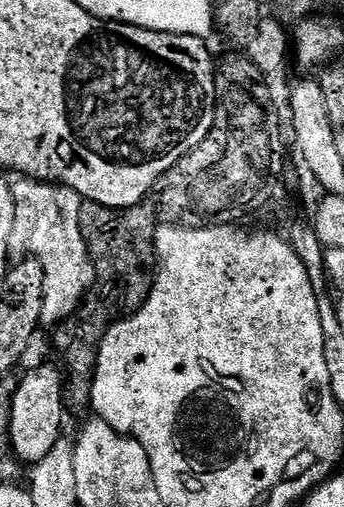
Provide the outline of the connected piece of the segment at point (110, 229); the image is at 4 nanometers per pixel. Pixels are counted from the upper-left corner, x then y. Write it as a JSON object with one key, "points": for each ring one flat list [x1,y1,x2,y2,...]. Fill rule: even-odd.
{"points":[[84,201,81,208,81,232,87,245,87,256,90,262,95,265,95,282,88,290,78,310,66,318,64,322,54,327,55,350,63,357,63,362,67,365,65,369,66,377,83,392,90,391,91,380,95,373,95,359,99,343,107,335,107,329,114,322,130,315,132,312,140,310,144,302,151,294,151,286,155,282,155,272,157,269,157,259,155,256,155,232,157,229,157,215,155,207,150,201,138,202,135,206,126,206,123,210,118,210,112,206,102,206,96,202]]}

